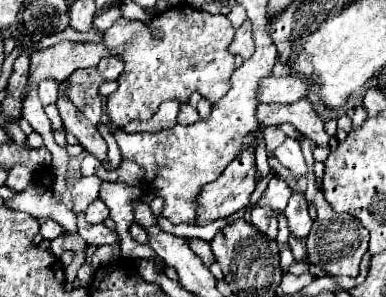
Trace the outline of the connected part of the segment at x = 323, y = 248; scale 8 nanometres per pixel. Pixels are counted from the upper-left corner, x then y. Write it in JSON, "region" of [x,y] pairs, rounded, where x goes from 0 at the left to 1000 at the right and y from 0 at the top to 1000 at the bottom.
{"region":[[[798,465],[777,471],[788,532],[795,552],[795,633],[793,667],[819,694],[824,707],[824,734],[808,754],[803,774],[803,801],[798,801],[798,869],[808,889],[850,909],[860,929],[907,929],[922,936],[933,923],[933,882],[938,862],[953,848],[953,774],[907,721],[870,721],[860,707],[860,694],[845,680],[845,667],[834,660],[829,640],[819,640],[813,549],[808,515],[808,485]]]}

